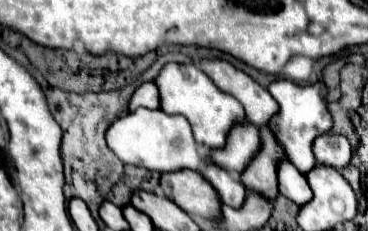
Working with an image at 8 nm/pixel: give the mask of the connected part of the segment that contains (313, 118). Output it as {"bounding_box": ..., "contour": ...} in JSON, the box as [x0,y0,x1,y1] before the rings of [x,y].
{"bounding_box":[270,80,332,174],"contour":[[[276,80],[270,84],[270,94],[274,96],[274,100],[278,102],[280,110],[278,114],[270,120],[270,128],[274,130],[278,142],[286,148],[286,154],[288,154],[288,160],[302,172],[302,174],[308,174],[308,170],[312,166],[316,166],[316,160],[314,160],[314,154],[312,154],[312,140],[320,134],[326,134],[330,128],[332,128],[332,116],[326,108],[326,102],[324,102],[324,96],[322,96],[322,88],[324,88],[324,82],[318,80],[316,84],[312,84],[310,88],[298,88],[294,82],[290,80]]]}

